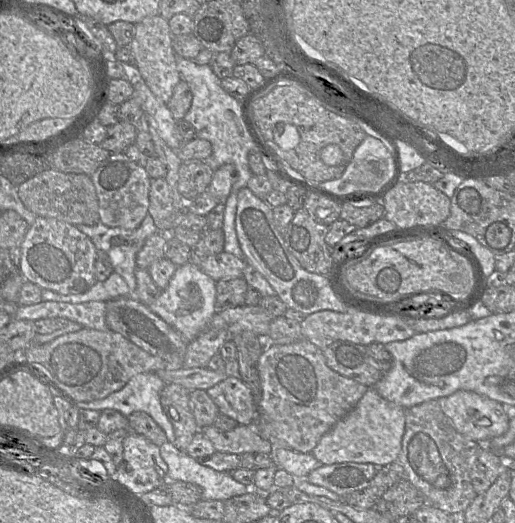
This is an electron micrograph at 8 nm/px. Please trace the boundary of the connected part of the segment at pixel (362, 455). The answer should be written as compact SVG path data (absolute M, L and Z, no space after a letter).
M368 388L358 403L320 438L311 453L323 465L356 462L385 466L398 460L404 432L405 408Z

